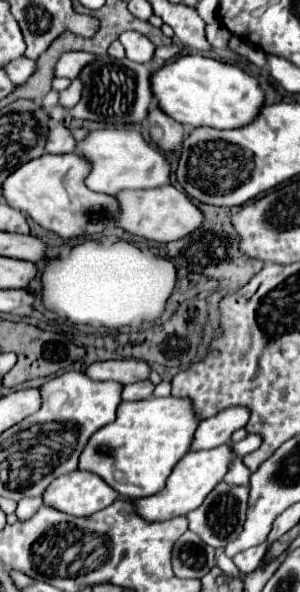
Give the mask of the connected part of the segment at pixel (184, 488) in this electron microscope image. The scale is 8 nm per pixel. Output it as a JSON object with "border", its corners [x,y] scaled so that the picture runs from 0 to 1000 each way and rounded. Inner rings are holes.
{"border":[[[740,750],[727,757],[707,760],[660,760],[660,764],[627,764],[593,787],[573,794],[573,801],[553,811],[553,821],[540,831],[473,841],[473,845],[447,845],[453,851],[453,865],[467,872],[480,872],[480,878],[560,878],[580,872],[613,872],[633,861],[660,858],[680,841],[747,811],[760,791],[773,787],[780,777],[780,764],[767,750]]]}

